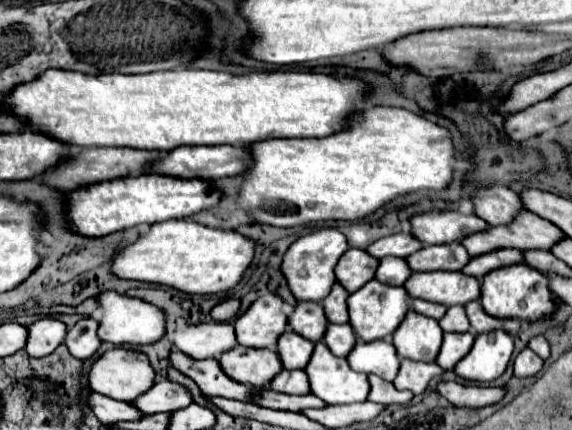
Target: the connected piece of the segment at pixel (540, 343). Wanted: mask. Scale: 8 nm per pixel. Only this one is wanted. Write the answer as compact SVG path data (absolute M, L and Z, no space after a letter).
M544 336L532 338L530 344L528 344L528 348L534 350L542 360L548 360L548 358L550 358L550 344L548 344L548 340L546 340Z

